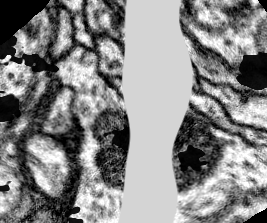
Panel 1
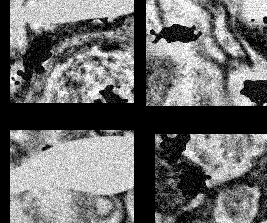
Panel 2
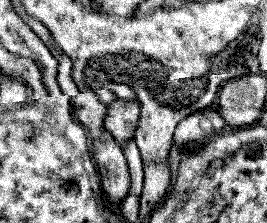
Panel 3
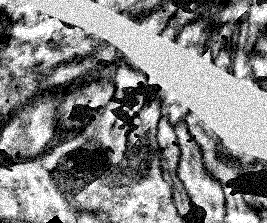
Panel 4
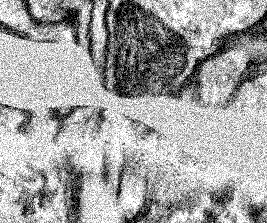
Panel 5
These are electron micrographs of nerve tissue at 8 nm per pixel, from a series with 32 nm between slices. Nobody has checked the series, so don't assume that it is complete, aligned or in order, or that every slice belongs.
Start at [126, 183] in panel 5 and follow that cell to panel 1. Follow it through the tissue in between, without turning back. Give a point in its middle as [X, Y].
[61, 44]

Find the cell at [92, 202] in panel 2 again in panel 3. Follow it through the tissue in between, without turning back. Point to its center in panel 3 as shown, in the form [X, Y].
[114, 168]

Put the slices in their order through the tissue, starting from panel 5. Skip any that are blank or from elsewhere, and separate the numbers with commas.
5, 3, 2, 4, 1

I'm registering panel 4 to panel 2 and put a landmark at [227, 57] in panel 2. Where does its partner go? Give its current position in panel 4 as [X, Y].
[175, 130]

